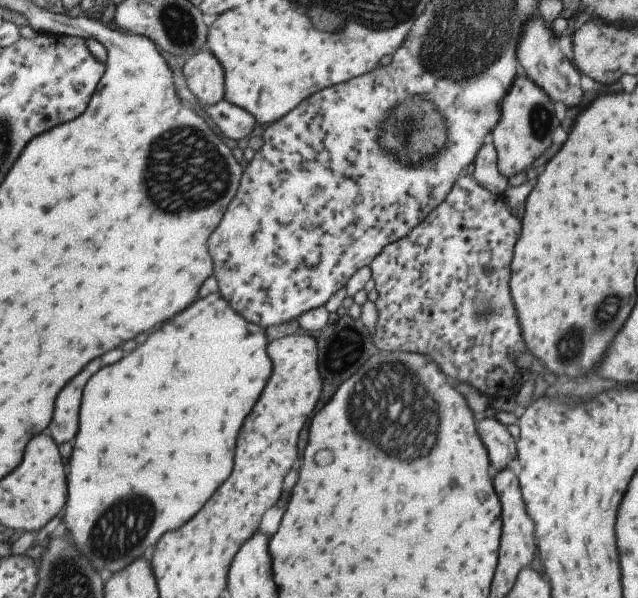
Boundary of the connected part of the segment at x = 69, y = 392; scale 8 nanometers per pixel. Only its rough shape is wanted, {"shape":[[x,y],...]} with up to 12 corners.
{"shape":[[115,348],[91,360],[55,398],[49,436],[69,442],[77,432],[81,388],[101,366],[117,362]]}

